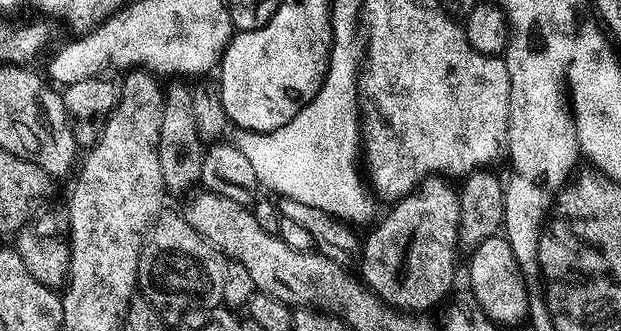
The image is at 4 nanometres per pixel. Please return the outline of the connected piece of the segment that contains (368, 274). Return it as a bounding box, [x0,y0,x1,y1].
[361,175,459,311]

